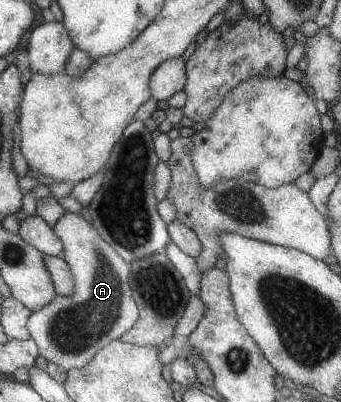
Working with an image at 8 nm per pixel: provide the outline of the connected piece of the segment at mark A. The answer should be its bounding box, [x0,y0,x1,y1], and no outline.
[28,214,140,371]

